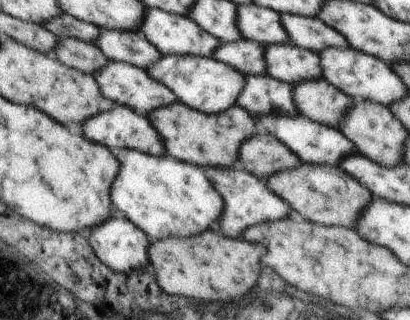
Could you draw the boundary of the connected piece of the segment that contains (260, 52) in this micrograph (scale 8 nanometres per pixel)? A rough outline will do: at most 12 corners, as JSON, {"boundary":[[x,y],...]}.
{"boundary":[[248,38],[226,43],[217,60],[249,75],[269,75],[267,46]]}

